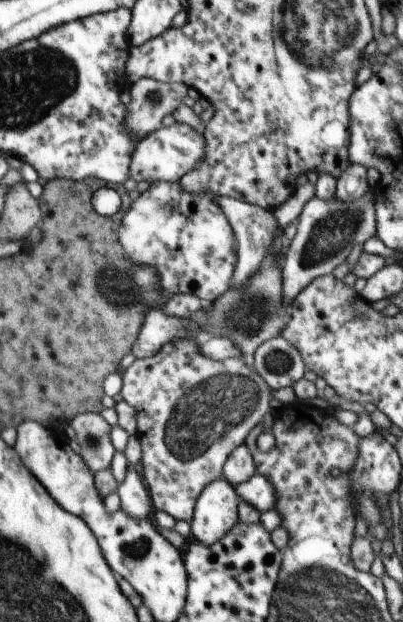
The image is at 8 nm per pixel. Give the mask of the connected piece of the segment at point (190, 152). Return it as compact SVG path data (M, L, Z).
M176 122L170 127L163 126L136 143L129 164L130 177L137 182L178 181L204 160L204 145L203 135L186 124Z

